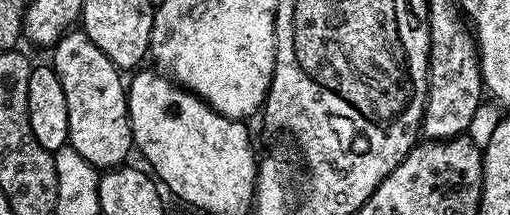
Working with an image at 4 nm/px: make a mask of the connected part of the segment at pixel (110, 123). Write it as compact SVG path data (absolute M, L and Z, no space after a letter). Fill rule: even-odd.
M71 30L61 36L52 49L52 55L52 67L60 78L60 86L64 86L64 98L68 102L69 147L99 170L125 165L135 147L123 73L81 30Z

